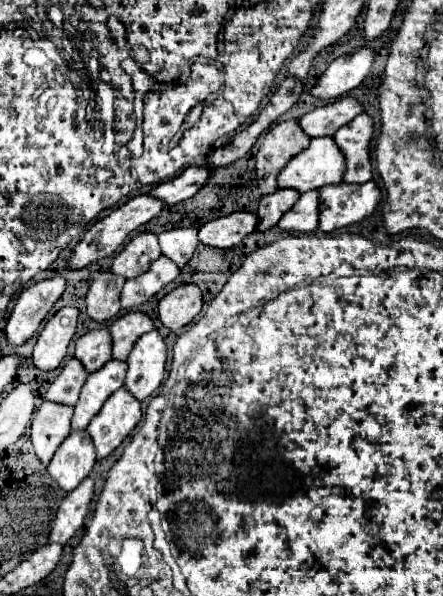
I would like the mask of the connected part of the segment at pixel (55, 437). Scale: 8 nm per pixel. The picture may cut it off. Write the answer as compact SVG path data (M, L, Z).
M42 402L34 420L32 420L32 444L36 456L42 460L44 466L50 464L56 448L64 438L68 438L72 420L72 406L56 404L56 402Z

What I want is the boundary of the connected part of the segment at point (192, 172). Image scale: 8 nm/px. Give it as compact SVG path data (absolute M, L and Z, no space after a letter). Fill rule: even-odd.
M206 166L204 168L186 168L176 178L172 178L172 180L162 182L160 186L156 186L150 192L150 196L162 200L168 206L178 204L182 200L192 198L204 186L204 182L208 180L208 176L210 176L210 170Z

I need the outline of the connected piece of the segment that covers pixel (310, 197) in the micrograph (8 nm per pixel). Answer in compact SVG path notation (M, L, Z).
M306 192L298 202L280 218L278 228L284 232L310 234L318 228L318 192Z

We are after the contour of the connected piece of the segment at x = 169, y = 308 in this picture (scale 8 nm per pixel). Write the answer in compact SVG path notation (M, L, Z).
M182 284L166 294L158 304L158 318L168 330L180 330L194 320L202 310L200 288Z

